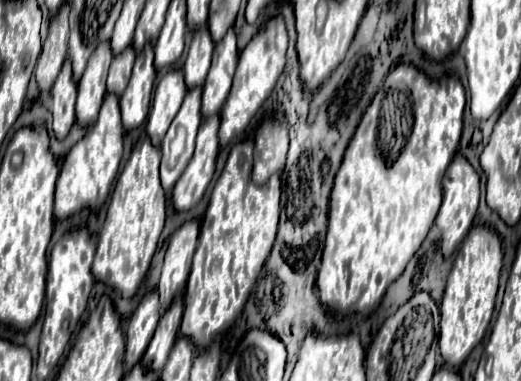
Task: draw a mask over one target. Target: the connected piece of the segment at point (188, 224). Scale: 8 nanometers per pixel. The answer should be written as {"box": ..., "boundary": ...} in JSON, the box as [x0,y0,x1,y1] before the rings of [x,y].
{"box":[157,219,199,311],"boundary":[[[195,219],[185,221],[173,235],[165,253],[165,263],[161,269],[161,279],[157,285],[157,293],[161,297],[161,311],[169,307],[175,295],[185,289],[189,271],[191,271],[191,257],[197,245],[199,223]]]}

